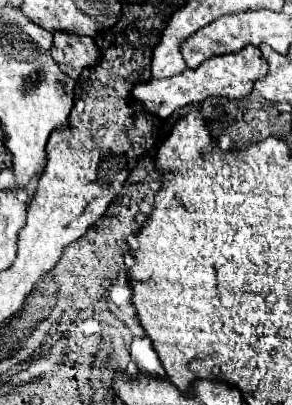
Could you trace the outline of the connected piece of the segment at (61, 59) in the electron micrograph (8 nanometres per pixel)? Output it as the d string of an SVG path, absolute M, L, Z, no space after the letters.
M54 32L52 58L64 74L78 78L84 68L90 68L100 58L100 50L90 36L78 36L68 32Z

